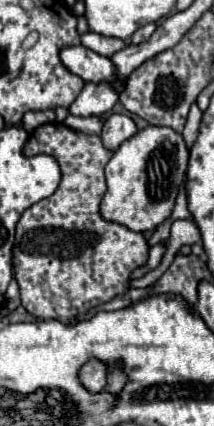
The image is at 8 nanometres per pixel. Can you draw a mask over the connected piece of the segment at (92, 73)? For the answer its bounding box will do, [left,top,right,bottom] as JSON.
[61,46,115,82]

